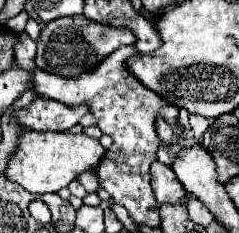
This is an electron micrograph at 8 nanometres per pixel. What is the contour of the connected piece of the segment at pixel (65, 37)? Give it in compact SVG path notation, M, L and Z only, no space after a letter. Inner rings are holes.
M66 16L48 22L38 38L38 52L36 52L36 66L40 70L52 70L52 74L60 74L64 78L72 78L76 74L84 74L84 70L94 70L104 56L118 50L122 44L134 44L136 34L128 28L116 26L102 26L98 22L90 22L88 18L80 16Z

